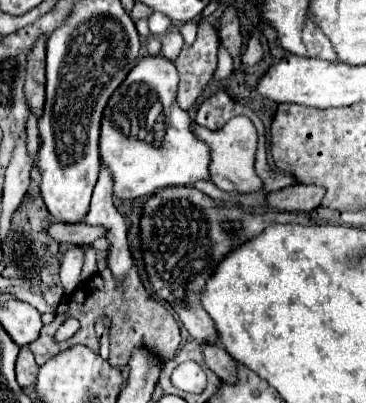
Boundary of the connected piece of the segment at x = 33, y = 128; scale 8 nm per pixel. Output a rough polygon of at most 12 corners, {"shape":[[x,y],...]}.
{"shape":[[36,114],[26,123],[27,150],[34,162],[39,148]]}

